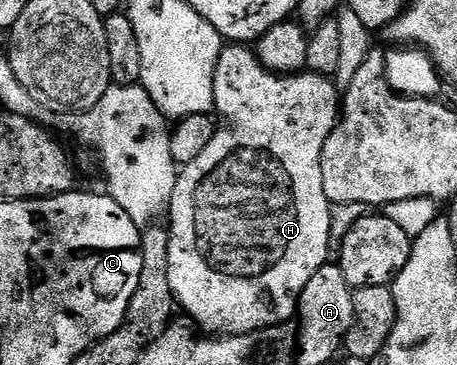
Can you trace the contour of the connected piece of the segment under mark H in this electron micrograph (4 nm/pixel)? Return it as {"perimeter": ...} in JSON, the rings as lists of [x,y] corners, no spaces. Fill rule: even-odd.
{"perimeter":[[[226,44],[216,64],[214,73],[214,110],[217,117],[226,123],[219,125],[212,136],[212,144],[204,148],[204,152],[192,164],[181,167],[178,183],[172,192],[172,200],[168,211],[168,229],[170,231],[170,247],[168,248],[168,280],[172,284],[175,303],[182,306],[194,317],[195,327],[203,326],[210,336],[237,336],[253,334],[257,331],[278,326],[281,322],[291,321],[298,309],[298,299],[302,297],[304,288],[321,266],[327,265],[330,254],[330,210],[332,204],[324,196],[324,176],[320,172],[320,160],[324,140],[340,117],[340,93],[329,77],[303,72],[301,74],[274,74],[260,64],[257,53],[246,44]]]}

